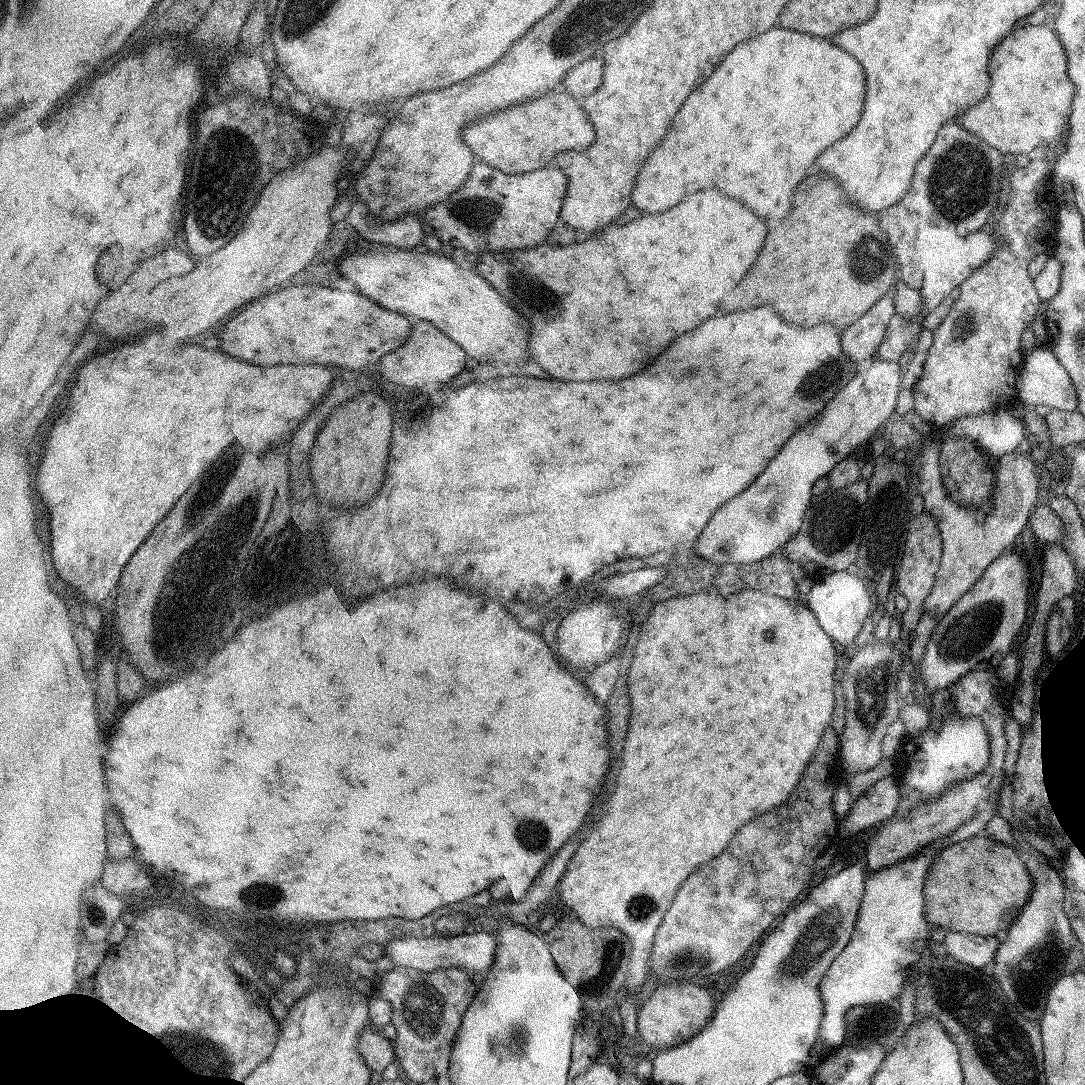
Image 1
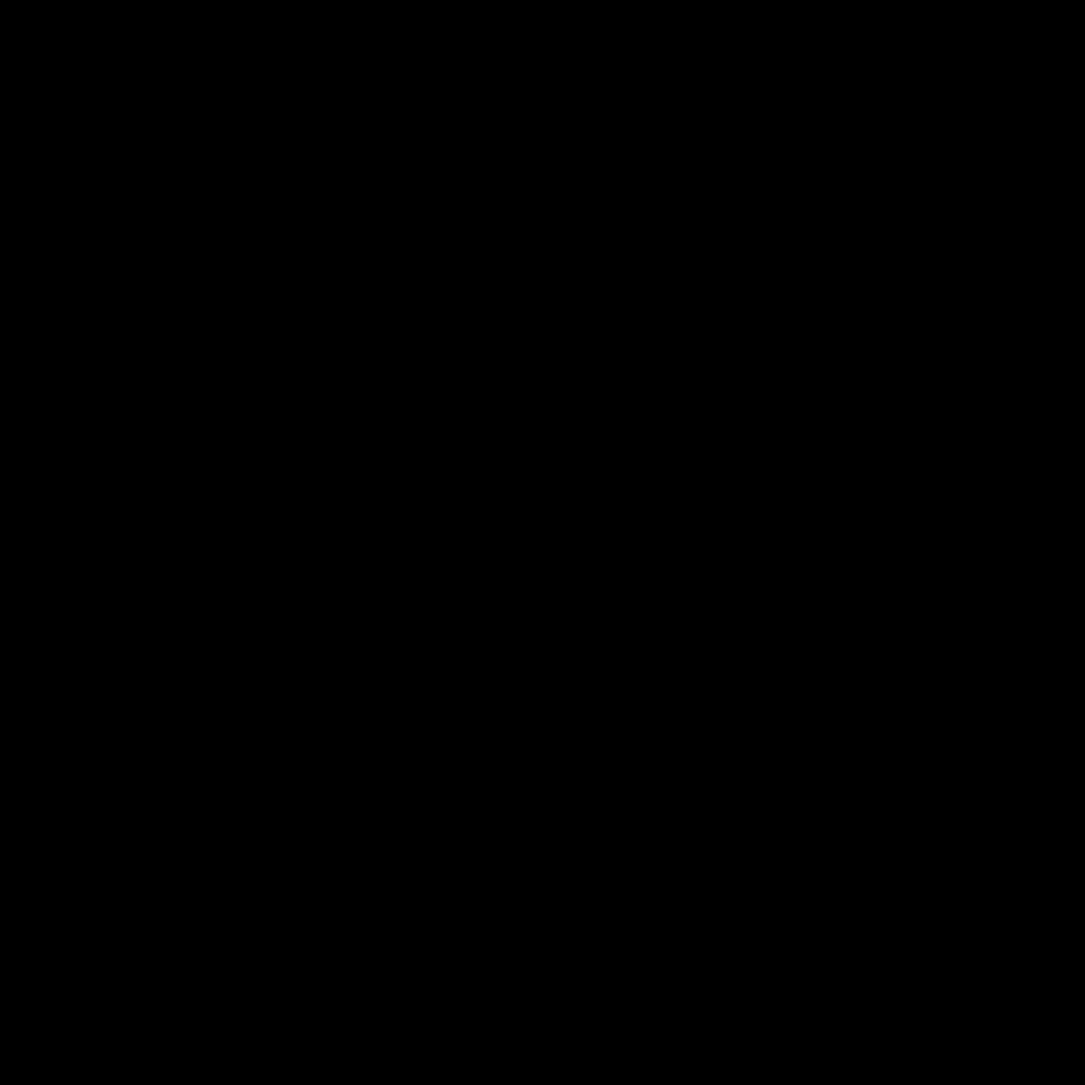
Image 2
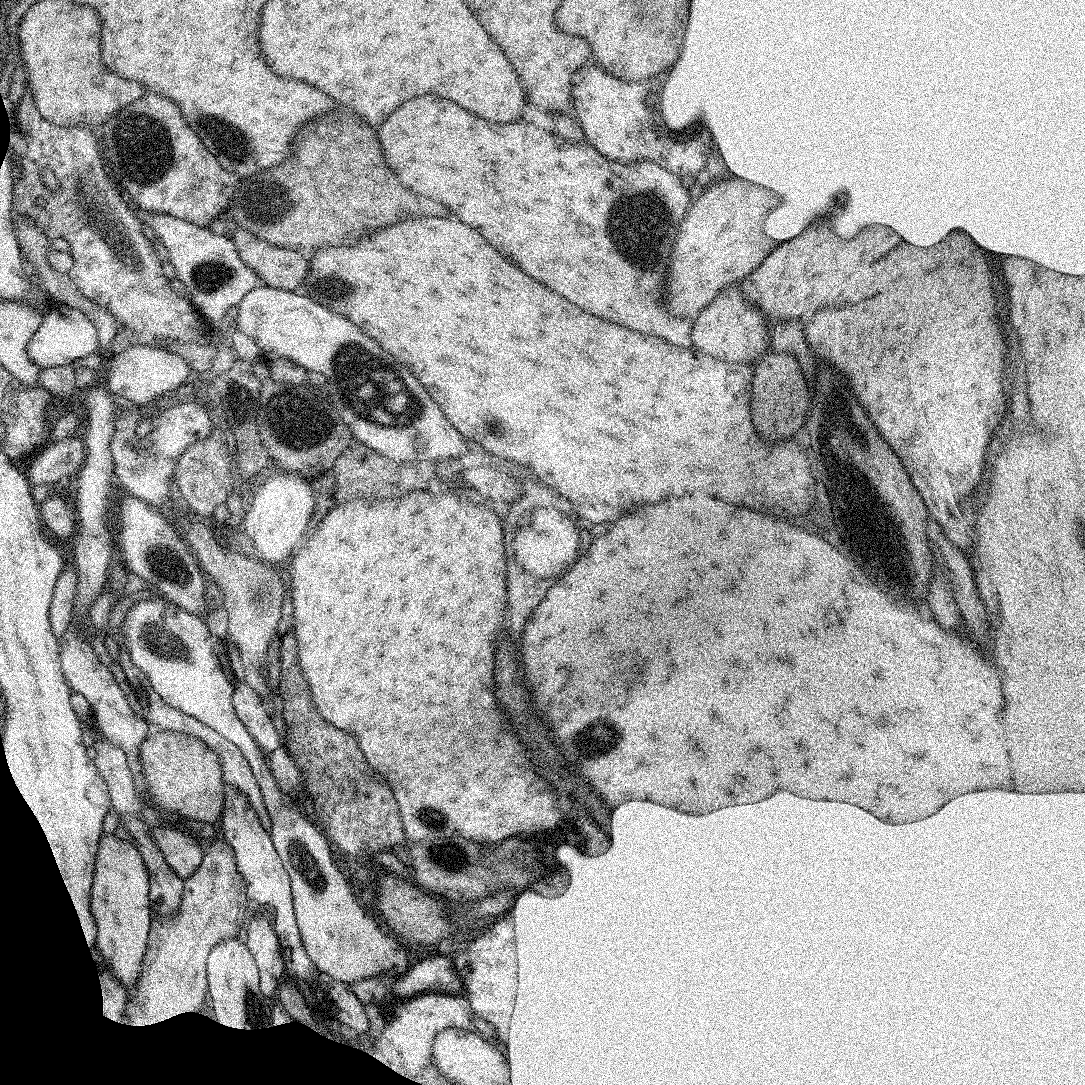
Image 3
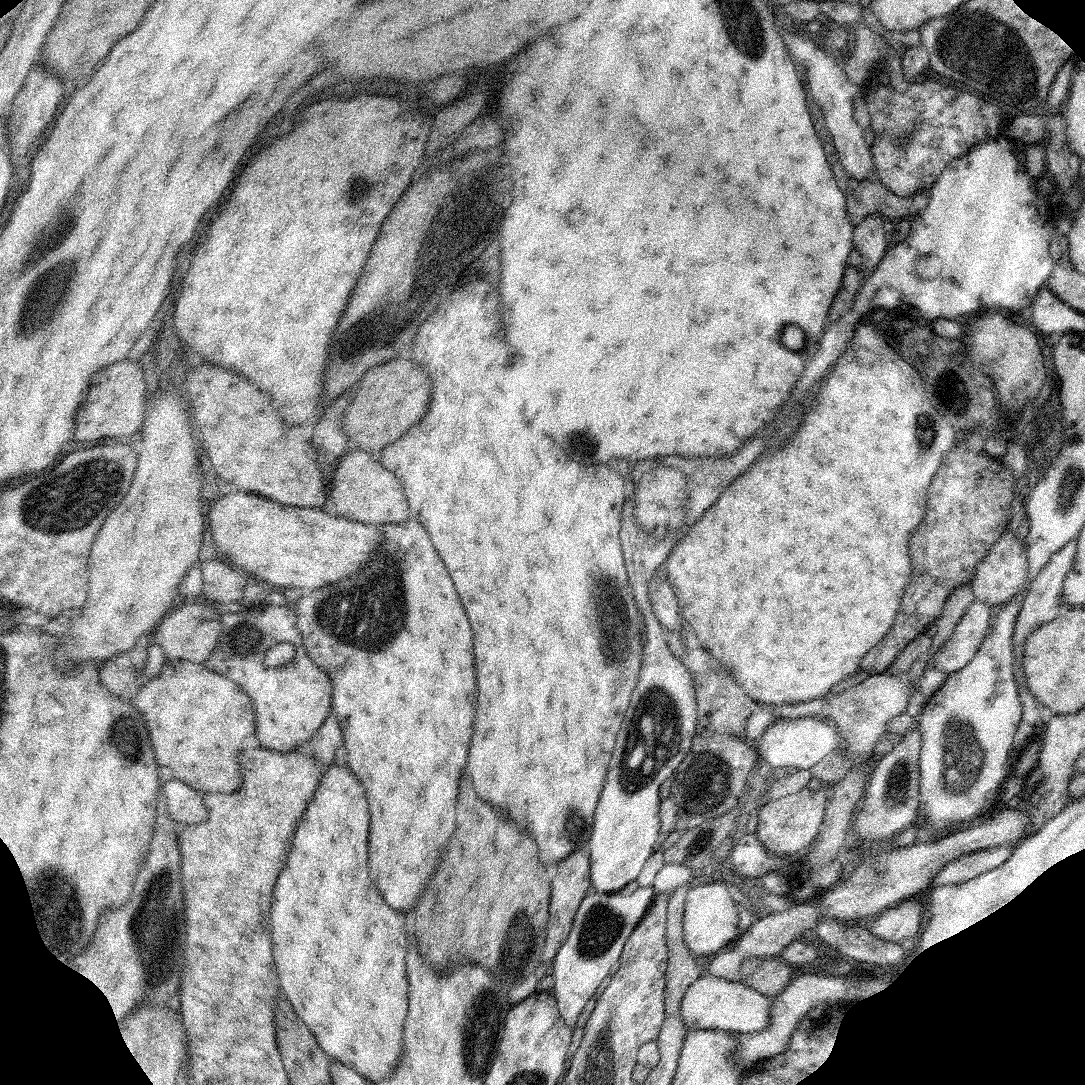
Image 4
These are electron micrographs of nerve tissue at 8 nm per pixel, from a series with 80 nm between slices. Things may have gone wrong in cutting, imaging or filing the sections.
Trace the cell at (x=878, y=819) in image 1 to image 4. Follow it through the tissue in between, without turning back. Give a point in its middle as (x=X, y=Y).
(x=964, y=641)

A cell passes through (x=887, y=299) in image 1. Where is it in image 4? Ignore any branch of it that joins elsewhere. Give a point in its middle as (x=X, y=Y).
(x=570, y=885)

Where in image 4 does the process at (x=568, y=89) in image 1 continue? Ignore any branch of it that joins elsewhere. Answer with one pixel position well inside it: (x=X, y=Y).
(x=182, y=802)

